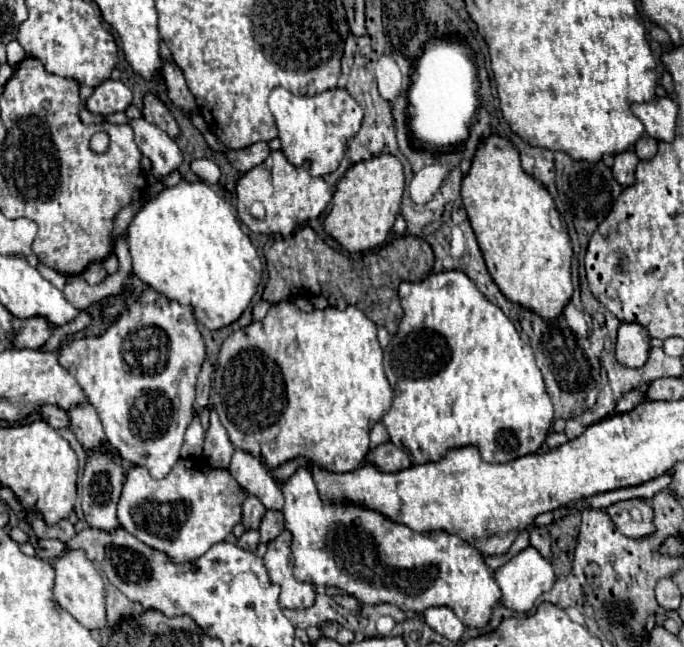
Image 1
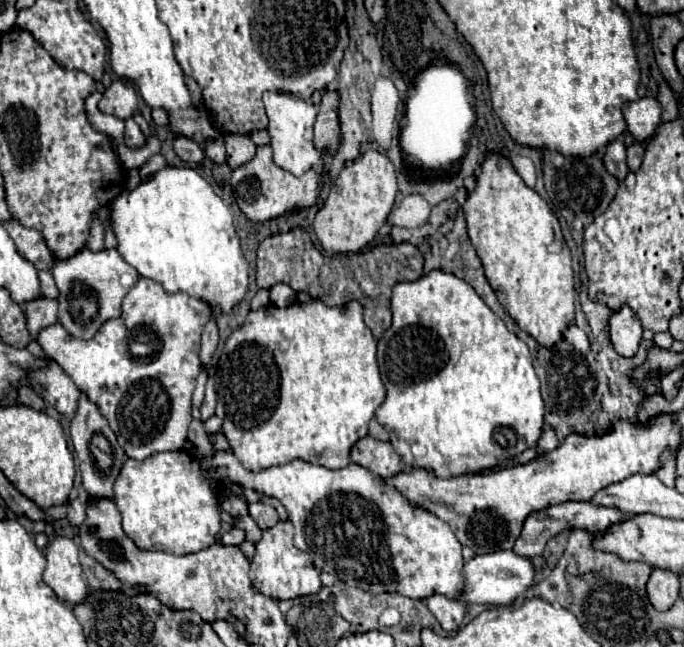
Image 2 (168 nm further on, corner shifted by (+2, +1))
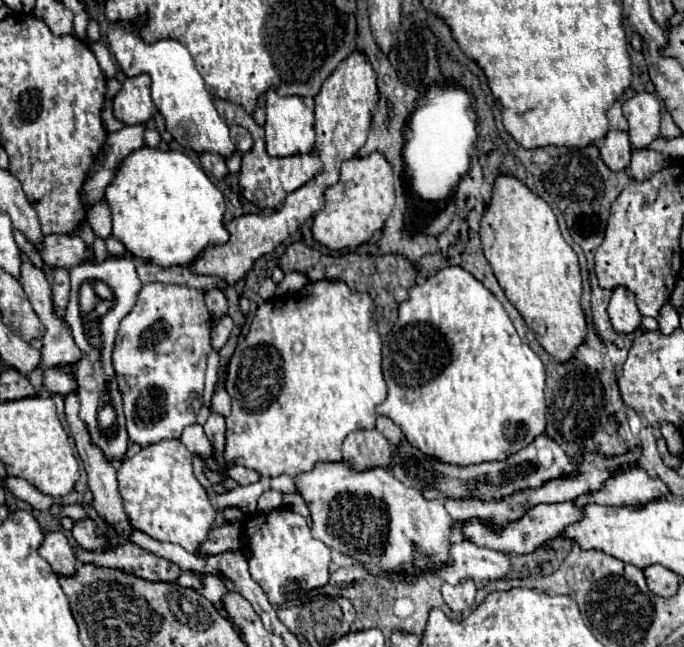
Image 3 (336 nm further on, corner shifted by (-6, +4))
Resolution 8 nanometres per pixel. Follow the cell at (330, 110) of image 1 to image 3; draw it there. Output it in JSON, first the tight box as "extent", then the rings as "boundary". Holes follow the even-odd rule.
{"extent":[265,90,315,156],"boundary":[[[275,90],[265,92],[265,146],[269,156],[293,156],[307,154],[315,146],[313,130],[313,110],[309,110],[299,96],[279,96]]]}

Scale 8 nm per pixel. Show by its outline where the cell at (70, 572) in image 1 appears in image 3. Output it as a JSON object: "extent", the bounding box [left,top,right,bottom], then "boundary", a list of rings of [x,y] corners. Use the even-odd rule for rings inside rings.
{"extent":[39,532,81,576],"boundary":[[[47,532],[43,544],[39,546],[39,554],[51,564],[53,572],[71,576],[75,568],[81,568],[81,562],[75,560],[73,556],[73,546],[69,538],[61,532]]]}

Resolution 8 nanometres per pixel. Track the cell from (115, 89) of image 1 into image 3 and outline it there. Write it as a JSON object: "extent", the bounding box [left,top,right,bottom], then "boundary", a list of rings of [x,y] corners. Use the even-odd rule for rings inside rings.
{"extent":[113,74,155,124],"boundary":[[[147,74],[127,78],[123,82],[121,92],[113,100],[115,118],[121,120],[123,124],[145,124],[155,112],[149,88],[151,78]]]}

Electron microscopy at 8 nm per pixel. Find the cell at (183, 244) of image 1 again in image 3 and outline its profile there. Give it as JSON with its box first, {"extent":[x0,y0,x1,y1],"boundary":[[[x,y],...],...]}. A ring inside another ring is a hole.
{"extent":[105,146,229,266],"boundary":[[[143,146],[135,152],[131,152],[117,168],[115,172],[115,178],[113,182],[105,188],[105,202],[111,210],[111,218],[113,218],[113,238],[121,240],[121,244],[127,248],[127,252],[131,252],[133,256],[139,256],[139,258],[145,258],[145,260],[151,260],[153,264],[157,266],[181,266],[181,264],[189,264],[191,260],[195,260],[195,256],[207,246],[207,244],[213,244],[213,242],[227,242],[227,236],[229,232],[223,228],[223,214],[225,214],[225,200],[223,200],[223,194],[217,190],[217,186],[207,178],[207,174],[183,152],[177,152],[177,150],[159,150],[159,148],[149,148],[149,146]]]}

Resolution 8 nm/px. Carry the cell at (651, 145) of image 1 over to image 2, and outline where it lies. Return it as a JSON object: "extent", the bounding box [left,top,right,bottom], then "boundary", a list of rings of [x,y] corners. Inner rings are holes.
{"extent":[627,145,645,171],"boundary":[[[643,145],[627,147],[627,165],[629,165],[631,171],[639,169],[639,163],[643,161],[643,155],[645,155],[645,147]]]}

